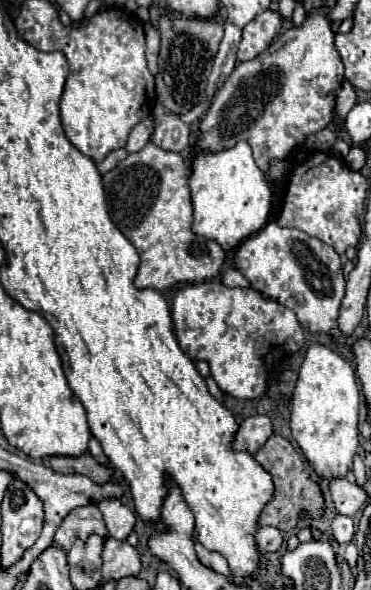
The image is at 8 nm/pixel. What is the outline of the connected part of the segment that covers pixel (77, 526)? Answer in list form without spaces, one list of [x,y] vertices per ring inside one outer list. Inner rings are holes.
[[[80,506],[74,508],[58,526],[52,546],[64,550],[66,554],[70,552],[74,540],[88,540],[92,534],[102,536],[102,540],[108,538],[106,524],[102,520],[102,512],[98,506]]]

